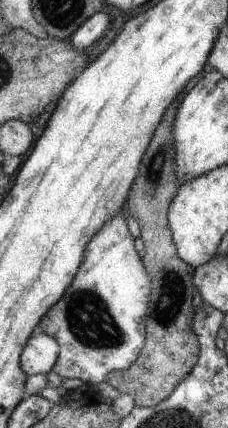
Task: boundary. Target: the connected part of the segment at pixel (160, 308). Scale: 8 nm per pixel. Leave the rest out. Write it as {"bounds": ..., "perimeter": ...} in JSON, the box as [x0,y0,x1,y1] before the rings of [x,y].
{"bounds":[108,97,202,407],"perimeter":[[[184,97],[167,108],[146,154],[143,155],[139,176],[125,204],[126,214],[132,216],[139,224],[140,238],[144,243],[143,263],[147,267],[151,280],[151,293],[145,318],[147,341],[135,363],[123,370],[124,372],[112,372],[112,376],[108,376],[108,383],[114,386],[114,380],[116,380],[118,392],[130,394],[135,400],[136,407],[153,407],[166,400],[180,382],[194,370],[202,354],[199,337],[192,328],[195,315],[192,304],[195,292],[193,286],[195,268],[184,264],[184,260],[176,254],[178,249],[171,233],[170,221],[167,219],[180,185],[175,173],[173,124],[182,98]]]}

